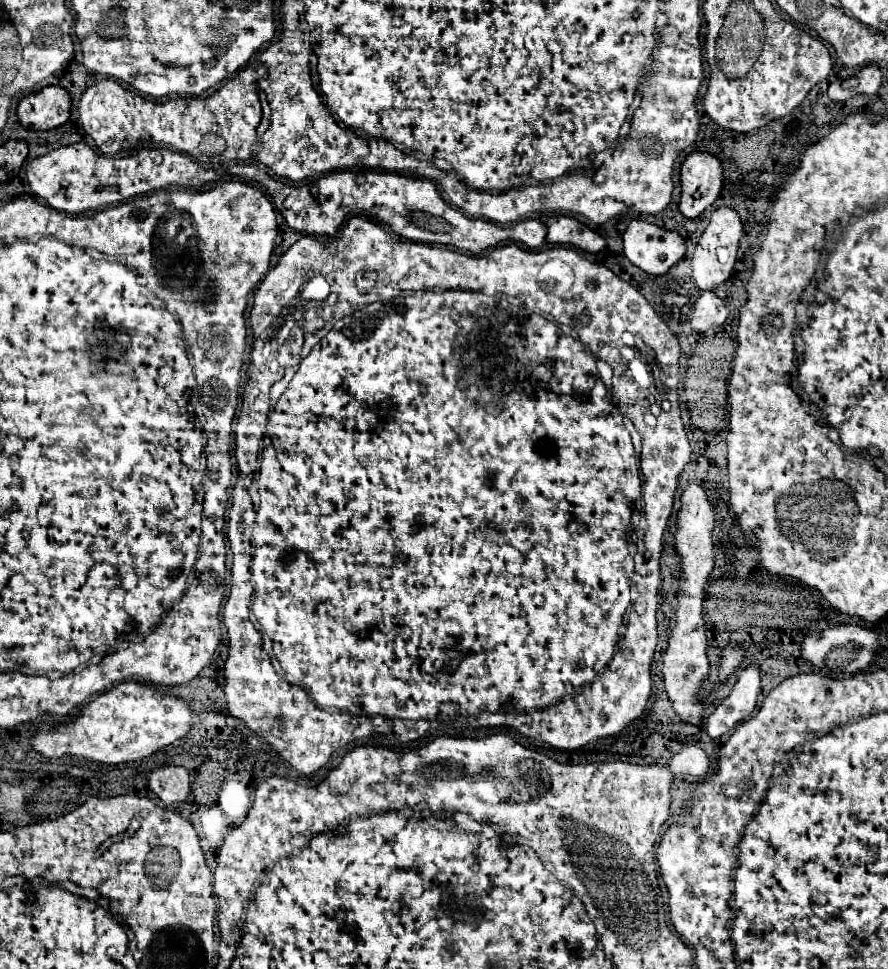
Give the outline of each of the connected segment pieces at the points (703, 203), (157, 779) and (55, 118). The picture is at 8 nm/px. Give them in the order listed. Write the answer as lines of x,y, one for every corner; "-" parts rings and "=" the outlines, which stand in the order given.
691,152
681,164
679,212
685,218
697,218
719,198
721,186
721,162
707,152
=
163,766
151,772
149,788
165,804
179,804
189,796
189,772
181,766
=
47,86
19,102
17,118
27,130
53,130
69,120
69,108
69,92
59,86

